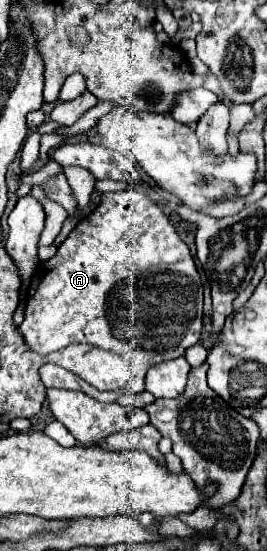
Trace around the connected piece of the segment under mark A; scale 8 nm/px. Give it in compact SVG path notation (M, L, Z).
M130 188L122 192L108 192L102 194L98 208L86 216L58 246L56 256L36 268L36 274L28 288L24 322L18 328L28 348L42 356L74 342L86 342L110 352L118 352L118 356L128 366L128 382L122 390L96 390L94 386L82 382L78 376L56 364L44 364L40 368L40 378L46 388L54 386L80 390L98 402L118 402L125 392L144 391L148 368L184 356L184 352L200 340L202 280L188 244L180 238L172 218L164 214L158 204L152 204Z

